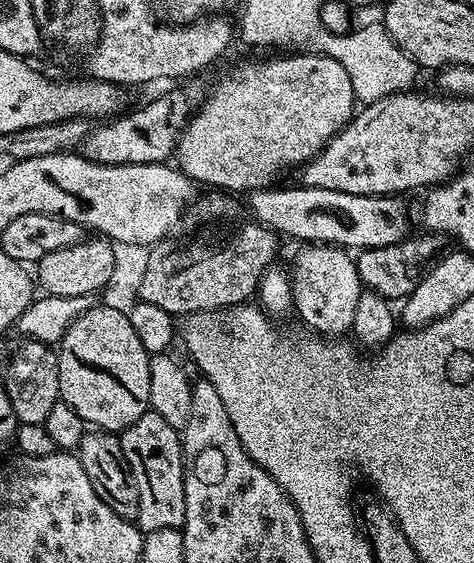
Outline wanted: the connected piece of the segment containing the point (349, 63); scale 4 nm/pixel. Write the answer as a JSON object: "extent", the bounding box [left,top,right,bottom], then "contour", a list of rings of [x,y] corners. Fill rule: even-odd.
{"extent":[321,20,418,104],"contour":[[[376,20],[348,34],[338,34],[328,27],[324,31],[324,38],[328,38],[328,50],[321,54],[330,56],[346,69],[359,103],[367,104],[382,96],[409,89],[409,84],[418,73],[416,62],[401,49],[381,21]]]}

